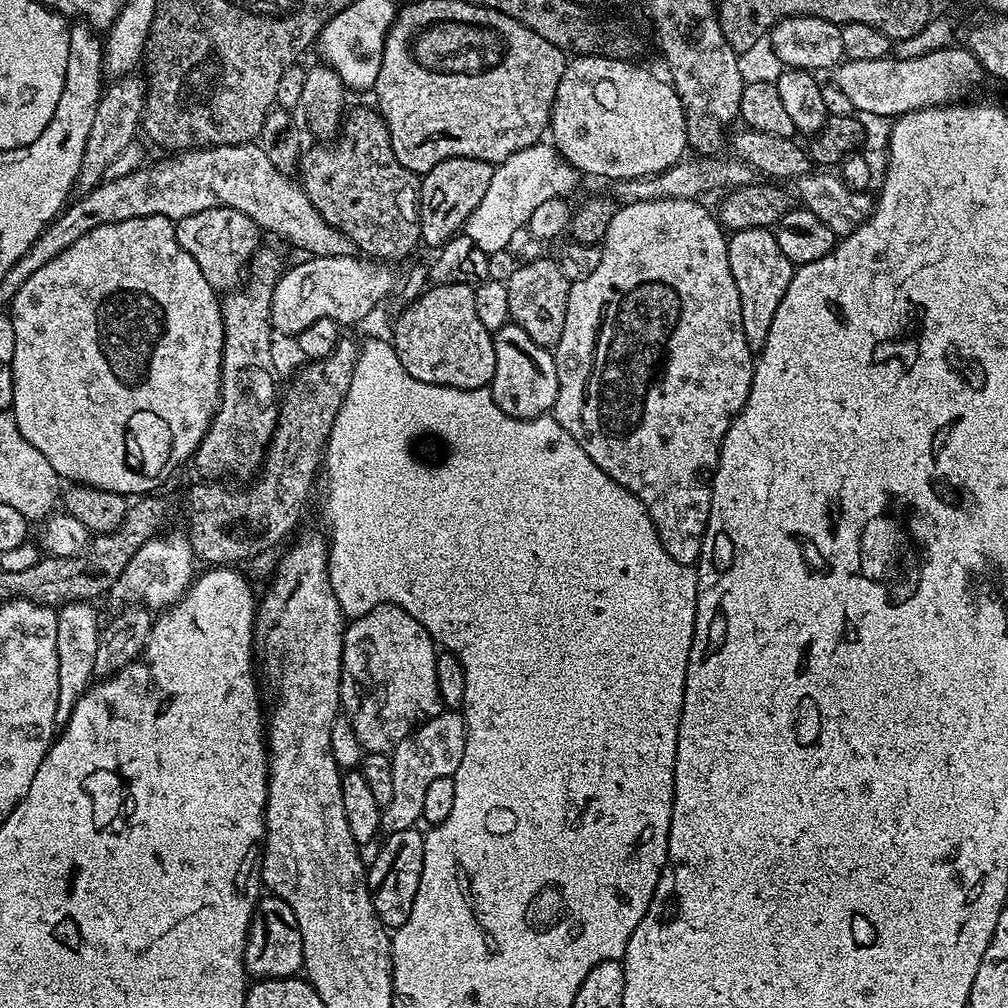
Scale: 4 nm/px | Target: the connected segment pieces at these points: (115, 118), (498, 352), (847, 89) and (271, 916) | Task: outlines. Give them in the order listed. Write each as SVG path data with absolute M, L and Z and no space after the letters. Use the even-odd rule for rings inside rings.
M125 74L113 79L101 91L98 110L94 110L94 123L90 125L90 134L86 138L86 154L82 154L82 166L78 166L76 188L81 193L96 188L106 174L106 166L126 150L137 139L142 128L144 118L144 90L145 81L136 74ZM112 83L112 85L110 85Z
M511 322L496 331L492 337L492 345L496 365L490 391L494 402L498 402L498 406L506 414L523 420L551 413L558 398L555 355L549 349L538 346L538 342L534 342L534 338L530 338L530 334L522 330L522 326Z
M949 46L924 56L902 60L891 55L882 58L845 59L831 73L831 83L850 98L850 106L857 112L869 112L895 118L918 108L934 108L938 104L955 101L971 84L982 77L976 55L967 47Z
M271 894L261 895L252 912L252 921L248 923L248 937L244 947L244 971L252 978L292 978L304 967L302 954L302 930L298 930L298 918L294 918L294 910L282 898Z

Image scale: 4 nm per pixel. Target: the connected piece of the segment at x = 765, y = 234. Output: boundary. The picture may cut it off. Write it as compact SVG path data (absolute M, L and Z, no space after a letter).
M743 228L740 232L731 233L728 236L728 257L730 258L730 274L734 274L734 286L738 286L738 298L742 302L742 330L746 334L746 342L753 350L758 350L766 342L766 334L770 334L770 322L774 322L774 310L778 310L778 302L786 294L786 286L790 286L790 278L794 271L794 265L786 255L782 254L782 249L776 241L775 231L767 228Z

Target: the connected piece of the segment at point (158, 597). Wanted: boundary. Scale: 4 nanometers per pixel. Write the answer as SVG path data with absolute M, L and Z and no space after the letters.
M183 531L157 534L147 540L130 558L124 573L120 575L119 591L132 596L133 601L143 602L149 609L165 610L171 608L192 587L194 571L192 572L192 547Z

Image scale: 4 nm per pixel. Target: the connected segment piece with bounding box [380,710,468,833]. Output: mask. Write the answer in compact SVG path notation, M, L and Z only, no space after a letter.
M444 710L439 716L425 720L419 728L412 729L411 734L392 749L390 755L394 770L394 798L383 805L380 813L380 823L385 833L413 827L421 819L426 786L430 786L434 778L455 776L466 750L467 737L468 728L464 725L463 715L456 710Z

